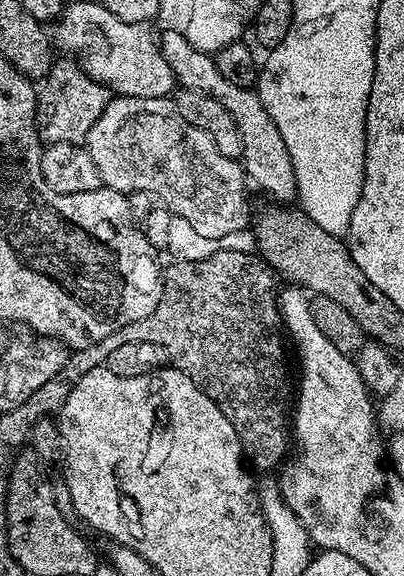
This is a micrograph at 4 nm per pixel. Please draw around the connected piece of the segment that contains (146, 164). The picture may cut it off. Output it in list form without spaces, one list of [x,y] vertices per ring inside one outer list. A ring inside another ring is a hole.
[[[125,95],[109,98],[106,109],[102,109],[102,117],[98,117],[98,121],[94,121],[94,129],[90,129],[86,146],[90,157],[94,157],[94,165],[98,165],[100,182],[104,187],[125,193],[158,193],[158,197],[162,197],[173,216],[190,221],[194,233],[198,233],[206,241],[218,241],[249,226],[249,184],[246,182],[243,166],[237,160],[222,154],[218,145],[214,145],[210,133],[202,133],[198,125],[190,125],[190,121],[186,121],[186,117],[178,113],[171,98]]]

